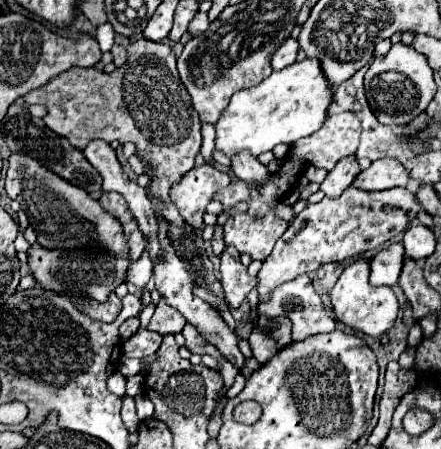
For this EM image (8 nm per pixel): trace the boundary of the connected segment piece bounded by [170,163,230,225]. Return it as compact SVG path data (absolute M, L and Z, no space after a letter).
M204 163L200 167L190 169L180 179L180 183L172 185L170 199L178 207L186 223L200 225L204 217L204 209L212 201L212 191L226 187L228 183L230 183L228 173L218 171L212 165Z

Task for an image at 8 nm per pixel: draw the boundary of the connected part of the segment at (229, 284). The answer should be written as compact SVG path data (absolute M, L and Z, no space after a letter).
M226 247L220 257L220 283L224 289L224 299L232 309L238 309L256 287L256 277L248 275L246 267L240 263L238 251L232 251L232 247Z

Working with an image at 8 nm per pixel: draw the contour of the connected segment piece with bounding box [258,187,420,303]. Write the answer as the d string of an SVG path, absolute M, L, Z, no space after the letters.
M348 187L338 199L324 197L316 205L308 205L294 217L270 257L262 263L262 269L258 271L258 303L268 301L278 285L292 281L298 275L312 273L318 265L340 263L384 245L394 235L402 233L418 211L420 205L416 203L414 193L402 187L388 191L362 191Z

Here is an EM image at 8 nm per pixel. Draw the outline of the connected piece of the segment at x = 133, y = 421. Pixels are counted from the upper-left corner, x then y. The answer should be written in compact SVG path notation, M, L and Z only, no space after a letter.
M124 397L124 403L122 403L122 421L126 425L126 429L130 433L136 433L138 431L138 425L140 425L140 419L136 415L136 409L134 409L134 399L132 397Z

